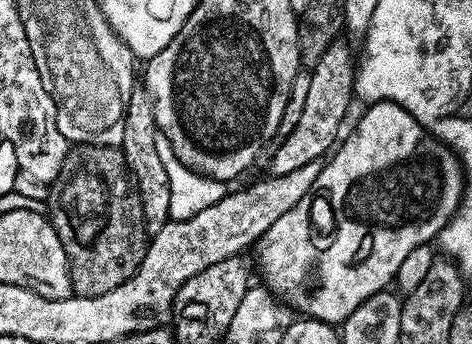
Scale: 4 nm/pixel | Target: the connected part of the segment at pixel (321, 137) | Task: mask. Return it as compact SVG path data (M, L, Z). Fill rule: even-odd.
M335 42L328 46L324 58L320 58L320 62L316 62L316 66L310 72L304 114L300 114L300 122L296 122L292 134L288 134L288 138L281 140L275 147L274 156L268 165L273 175L288 174L291 170L300 170L300 166L306 166L313 160L321 161L335 147L339 139L338 131L341 130L342 123L346 120L346 111L350 108L350 100L355 99L356 56L355 53L354 56L350 53L348 45L342 43Z

